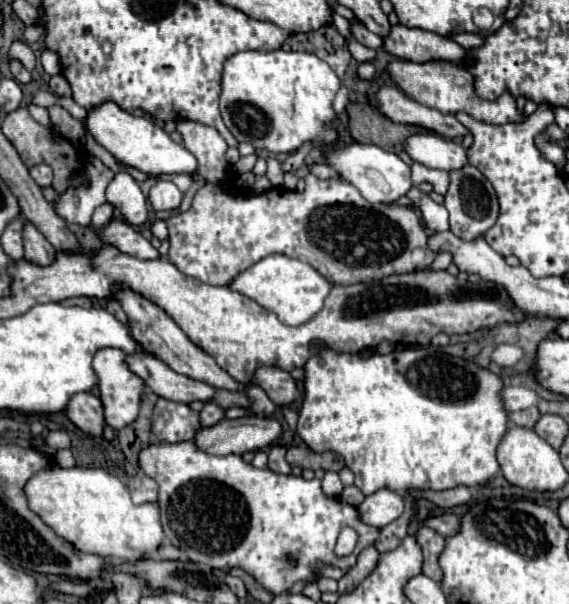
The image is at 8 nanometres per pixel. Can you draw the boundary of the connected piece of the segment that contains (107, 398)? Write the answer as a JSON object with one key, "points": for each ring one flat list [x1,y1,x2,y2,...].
{"points":[[100,349,92,361,96,375,98,375,98,389,100,389,100,399,104,405,104,417,106,423,120,431,128,425,132,425,140,413,140,403,142,403,142,391,144,391,144,381,128,369,126,355,120,353,120,349]]}

